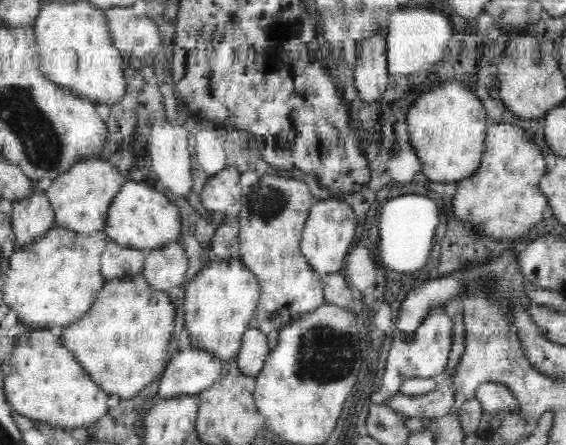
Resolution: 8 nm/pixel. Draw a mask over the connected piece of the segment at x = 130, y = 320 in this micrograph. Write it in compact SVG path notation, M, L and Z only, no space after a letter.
M143 273L106 280L91 309L80 320L69 324L58 333L62 345L70 350L80 366L90 374L104 392L118 395L120 399L132 398L139 392L144 392L148 384L154 382L164 373L169 364L168 346L174 332L175 307L168 292L154 290L145 280Z

